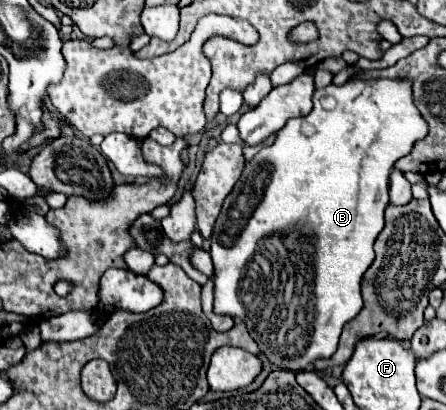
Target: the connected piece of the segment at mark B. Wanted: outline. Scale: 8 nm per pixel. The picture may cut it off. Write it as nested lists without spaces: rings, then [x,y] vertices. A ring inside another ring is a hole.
[[[372,78],[372,80],[348,80],[342,86],[330,84],[326,88],[320,88],[314,92],[314,108],[304,118],[292,118],[278,134],[272,146],[262,148],[250,162],[246,162],[244,172],[240,180],[236,182],[234,190],[226,198],[222,212],[216,220],[214,234],[212,234],[212,262],[214,262],[214,312],[216,314],[228,314],[232,318],[244,320],[248,326],[250,336],[260,346],[260,352],[266,354],[266,358],[286,370],[308,370],[314,360],[318,358],[330,358],[336,352],[340,332],[346,322],[350,322],[360,310],[362,310],[362,296],[360,296],[360,280],[364,272],[370,268],[374,260],[374,240],[384,228],[384,210],[390,204],[388,202],[388,176],[396,160],[406,156],[412,146],[428,136],[428,124],[420,116],[420,110],[416,108],[412,100],[412,82],[408,78],[402,80],[390,80],[390,78]],[[322,98],[334,98],[334,108],[326,110],[322,106]]]

